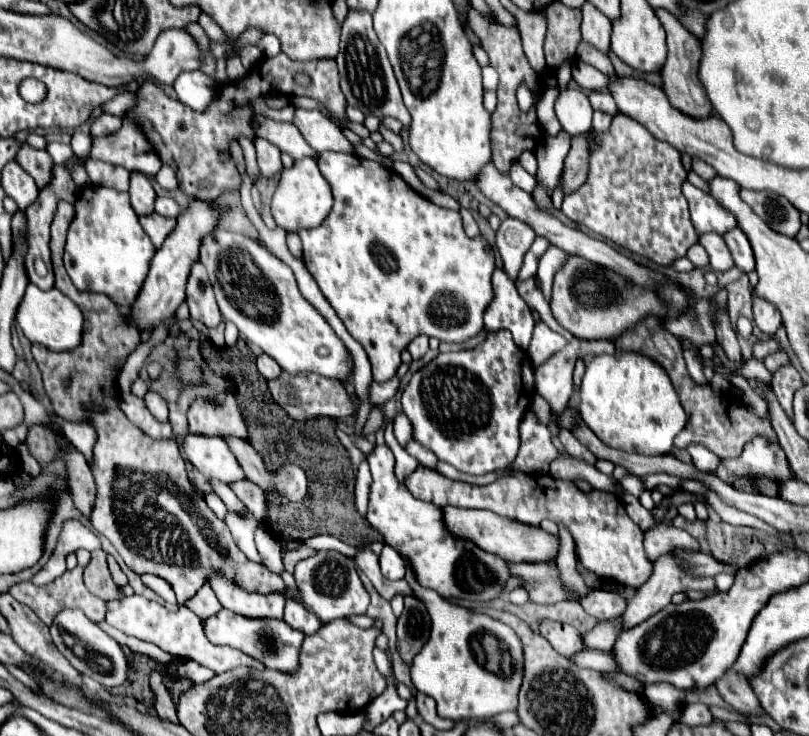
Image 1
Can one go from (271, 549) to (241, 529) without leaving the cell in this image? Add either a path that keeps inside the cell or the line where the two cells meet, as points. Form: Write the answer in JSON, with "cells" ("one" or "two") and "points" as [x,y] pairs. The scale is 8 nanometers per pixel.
{"cells":"two","points":[[260,525],[255,530],[254,541],[257,550],[261,555],[262,563]]}

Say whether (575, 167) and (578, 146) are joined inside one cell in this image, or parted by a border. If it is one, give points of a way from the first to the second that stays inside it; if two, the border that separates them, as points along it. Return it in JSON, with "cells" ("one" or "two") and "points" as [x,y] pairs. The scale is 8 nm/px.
{"cells":"one","points":[[574,157]]}

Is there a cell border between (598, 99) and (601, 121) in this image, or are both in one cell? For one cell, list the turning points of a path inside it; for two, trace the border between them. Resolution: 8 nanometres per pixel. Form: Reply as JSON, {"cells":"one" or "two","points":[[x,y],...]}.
{"cells":"two","points":[[594,111],[606,112],[607,114],[610,114],[614,117]]}

